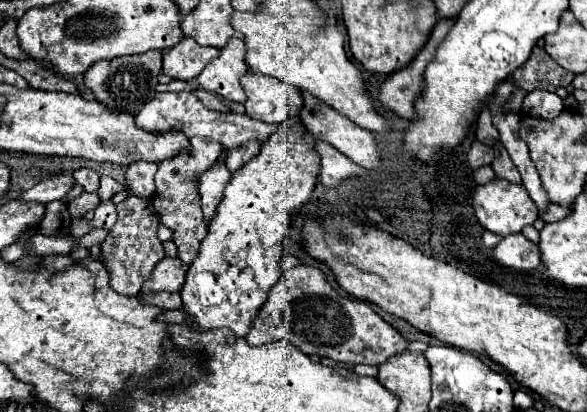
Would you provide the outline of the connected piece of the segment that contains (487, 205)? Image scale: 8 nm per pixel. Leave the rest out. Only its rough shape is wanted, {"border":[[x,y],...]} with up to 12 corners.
{"border":[[494,178],[476,188],[480,224],[500,236],[538,218],[522,184]]}

